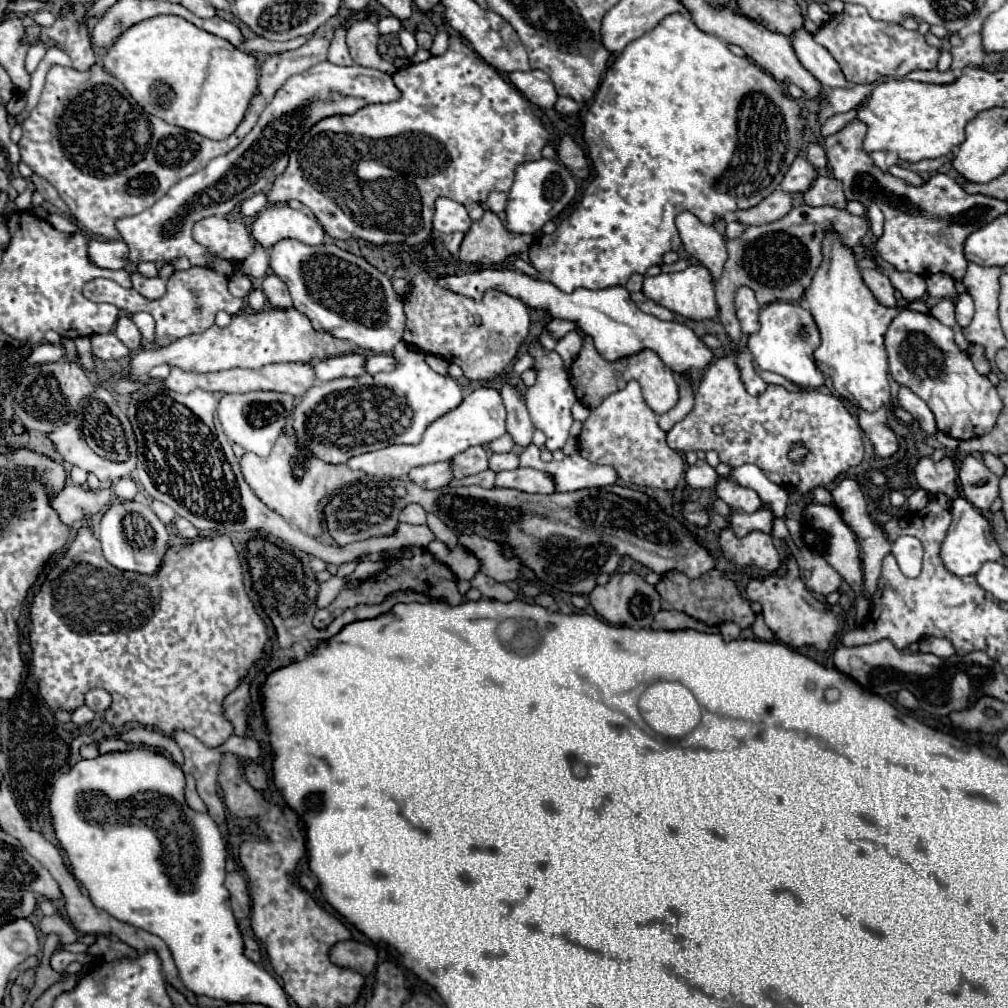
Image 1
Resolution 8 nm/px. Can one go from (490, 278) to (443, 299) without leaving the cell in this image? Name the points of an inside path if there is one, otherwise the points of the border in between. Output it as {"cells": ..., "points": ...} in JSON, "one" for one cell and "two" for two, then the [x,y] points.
{"cells":"two","points":[[431,275],[442,288],[471,298],[476,302],[480,302],[484,294],[490,290],[499,290],[504,292],[504,294],[512,296]]}

